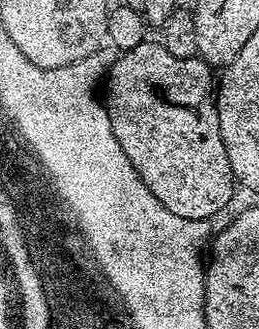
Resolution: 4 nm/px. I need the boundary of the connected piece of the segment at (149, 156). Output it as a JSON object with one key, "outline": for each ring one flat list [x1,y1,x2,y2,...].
{"outline":[[147,39,140,43,140,47,121,50,104,81,104,104,116,143,124,147,128,163,136,167,148,191,152,191,152,195,172,211,172,215,184,215,184,219,214,219,236,197,232,163,228,163,224,135,220,135,214,73,211,65,201,57,176,58,165,49,161,40]]}

